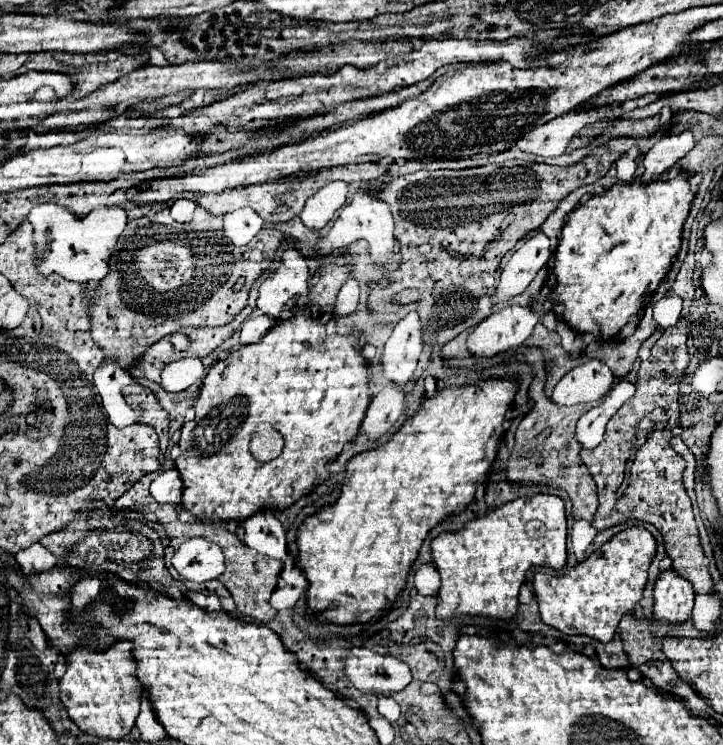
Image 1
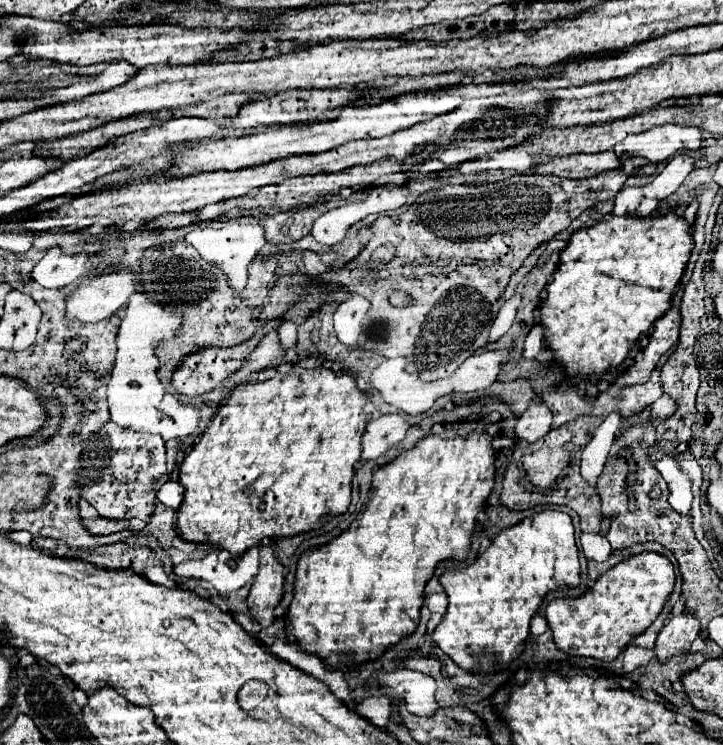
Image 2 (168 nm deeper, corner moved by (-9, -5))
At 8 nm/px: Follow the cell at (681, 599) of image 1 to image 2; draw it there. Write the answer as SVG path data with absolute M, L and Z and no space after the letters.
M685 610L673 612L657 636L657 644L655 644L657 660L665 662L673 656L687 654L691 650L691 642L699 636L699 632L701 626L695 616L687 614Z

